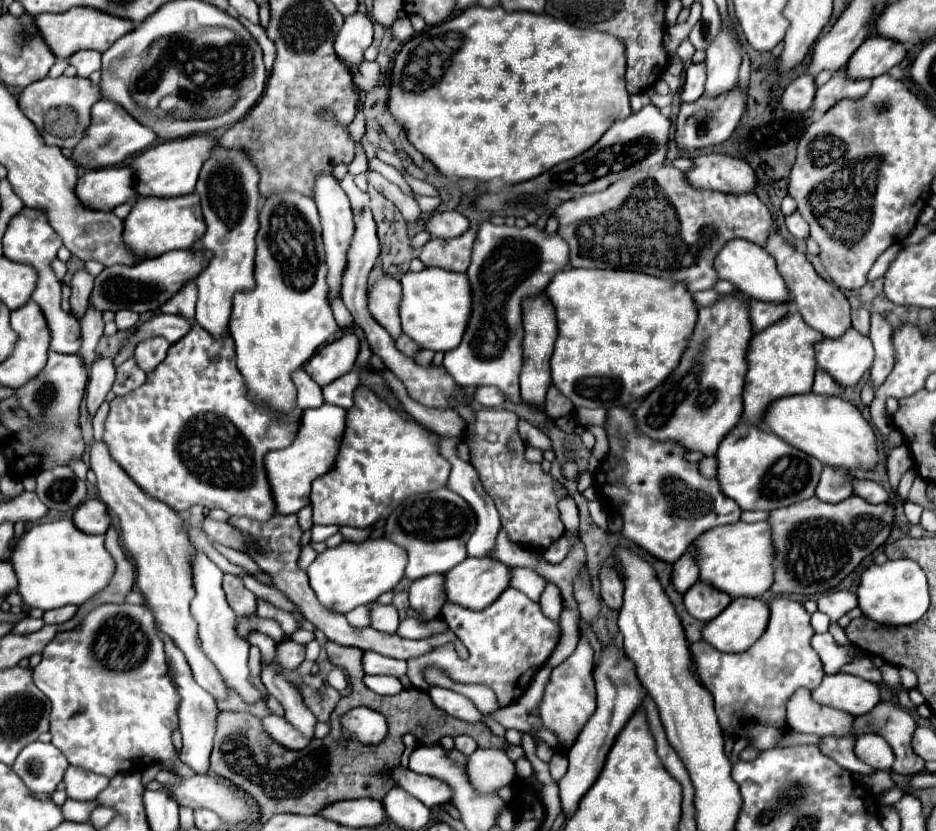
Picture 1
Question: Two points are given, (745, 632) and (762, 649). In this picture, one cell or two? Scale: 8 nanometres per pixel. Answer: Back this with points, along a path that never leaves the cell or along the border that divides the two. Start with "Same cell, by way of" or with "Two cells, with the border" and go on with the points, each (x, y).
Two cells, with the border (702, 639), (711, 644), (713, 648), (719, 650), (719, 652), (745, 652), (765, 633), (770, 618), (769, 605)

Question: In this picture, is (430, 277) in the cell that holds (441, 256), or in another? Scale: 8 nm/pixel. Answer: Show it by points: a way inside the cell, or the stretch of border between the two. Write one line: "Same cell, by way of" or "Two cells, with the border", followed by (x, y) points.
Two cells, with the border (426, 267), (444, 268), (445, 270), (452, 270), (453, 272), (466, 273)

